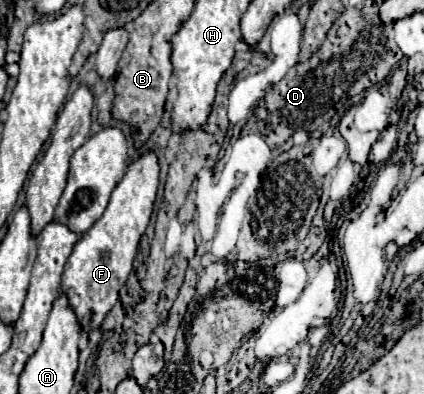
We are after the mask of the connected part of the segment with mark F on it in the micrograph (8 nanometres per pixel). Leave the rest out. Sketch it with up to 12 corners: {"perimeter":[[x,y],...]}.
{"perimeter":[[154,150],[130,162],[104,216],[66,262],[62,290],[86,330],[132,272],[152,214]]}

